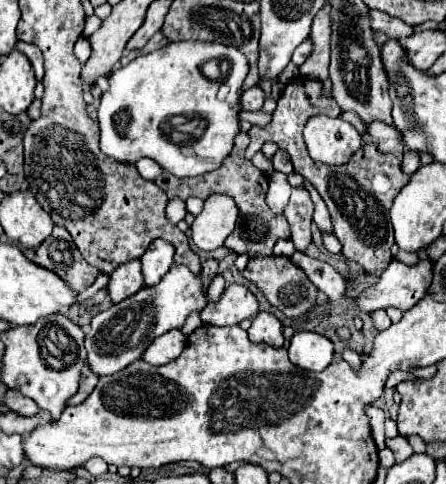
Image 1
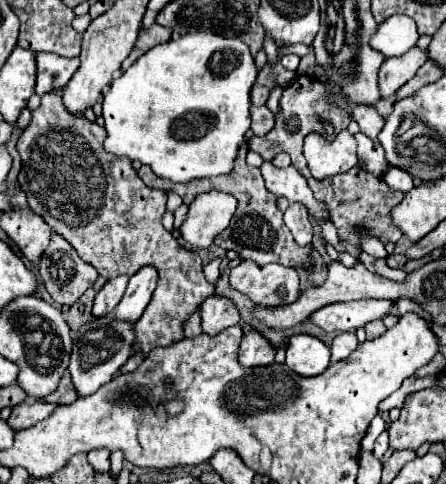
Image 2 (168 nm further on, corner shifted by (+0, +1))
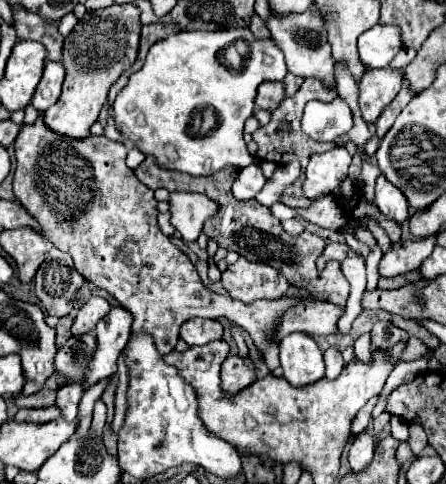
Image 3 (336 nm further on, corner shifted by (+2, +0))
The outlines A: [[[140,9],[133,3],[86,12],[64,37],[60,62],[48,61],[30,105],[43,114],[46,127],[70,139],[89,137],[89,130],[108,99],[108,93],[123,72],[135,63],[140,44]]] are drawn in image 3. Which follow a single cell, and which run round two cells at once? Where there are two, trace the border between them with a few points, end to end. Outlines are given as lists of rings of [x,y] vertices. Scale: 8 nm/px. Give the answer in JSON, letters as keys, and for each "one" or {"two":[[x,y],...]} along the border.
{"A":{"two":[[61,62],[64,76],[60,94],[56,101],[43,113]]}}

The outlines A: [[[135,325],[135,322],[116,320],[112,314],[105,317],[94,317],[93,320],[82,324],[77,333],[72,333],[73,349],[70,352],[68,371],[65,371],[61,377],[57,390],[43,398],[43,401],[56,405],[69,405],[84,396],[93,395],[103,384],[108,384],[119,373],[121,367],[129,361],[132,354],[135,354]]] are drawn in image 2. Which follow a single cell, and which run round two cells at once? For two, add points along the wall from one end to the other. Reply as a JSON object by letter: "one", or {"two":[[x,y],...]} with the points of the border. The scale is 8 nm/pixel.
{"A":{"two":[[68,370],[69,378],[80,397]]}}

